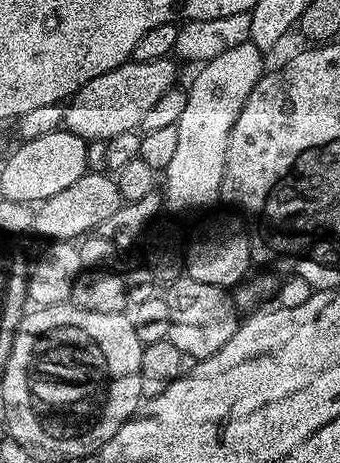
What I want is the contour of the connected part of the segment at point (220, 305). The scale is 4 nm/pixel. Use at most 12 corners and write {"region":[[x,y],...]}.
{"region":[[167,283],[168,341],[198,359],[234,336],[242,315],[225,287]]}

